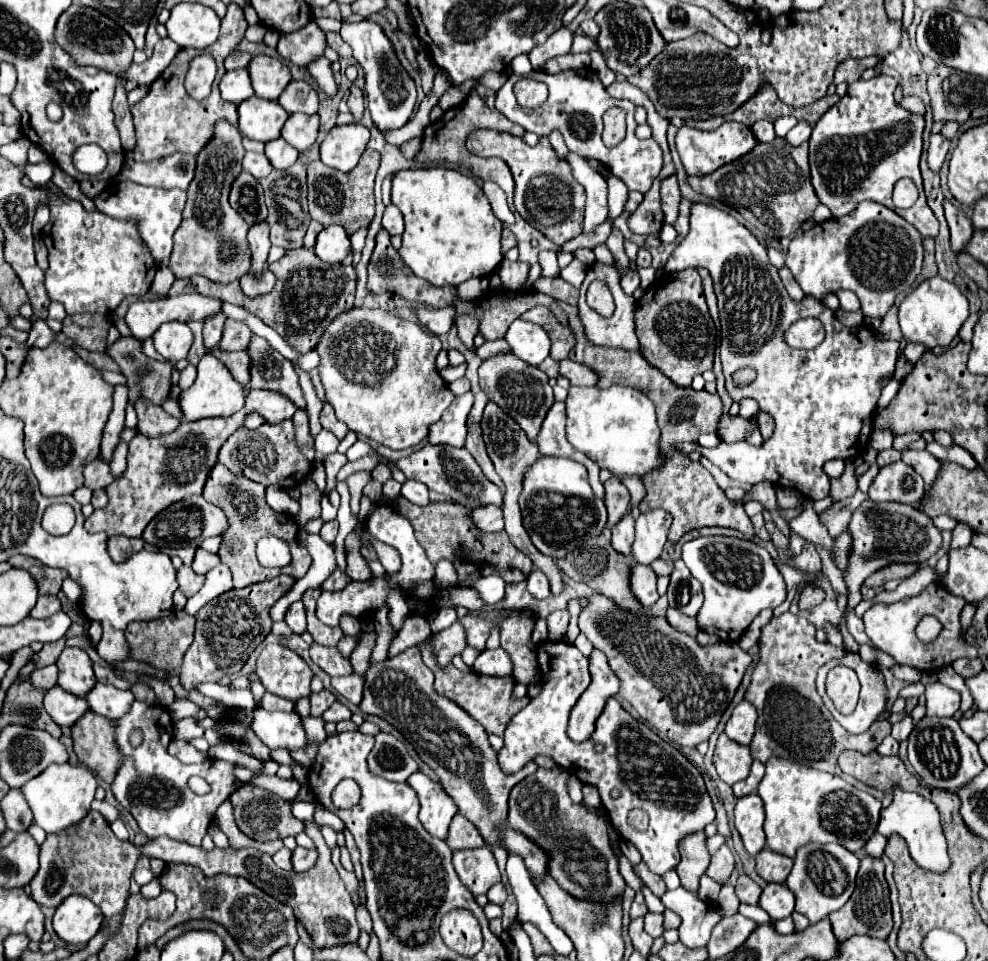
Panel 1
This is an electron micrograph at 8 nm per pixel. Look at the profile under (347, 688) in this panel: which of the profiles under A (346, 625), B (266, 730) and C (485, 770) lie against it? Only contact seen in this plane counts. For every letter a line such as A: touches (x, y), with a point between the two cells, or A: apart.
A: apart
B: apart
C: touches (363, 691)

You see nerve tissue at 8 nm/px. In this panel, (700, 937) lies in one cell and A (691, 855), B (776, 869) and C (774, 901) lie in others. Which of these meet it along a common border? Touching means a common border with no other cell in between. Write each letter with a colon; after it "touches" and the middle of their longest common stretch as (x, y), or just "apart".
A: touches (688, 889)
B: apart
C: apart

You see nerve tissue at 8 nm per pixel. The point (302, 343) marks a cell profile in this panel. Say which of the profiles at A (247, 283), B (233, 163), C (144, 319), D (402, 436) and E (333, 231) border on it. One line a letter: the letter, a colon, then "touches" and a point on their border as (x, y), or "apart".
A: touches (259, 294)
B: touches (213, 280)
C: touches (209, 295)
D: touches (330, 325)
E: touches (323, 260)

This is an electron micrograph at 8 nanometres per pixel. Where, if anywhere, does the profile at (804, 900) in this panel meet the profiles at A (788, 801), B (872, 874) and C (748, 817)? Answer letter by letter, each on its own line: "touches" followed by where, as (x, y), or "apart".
A: touches (826, 843)
B: touches (850, 895)
C: apart

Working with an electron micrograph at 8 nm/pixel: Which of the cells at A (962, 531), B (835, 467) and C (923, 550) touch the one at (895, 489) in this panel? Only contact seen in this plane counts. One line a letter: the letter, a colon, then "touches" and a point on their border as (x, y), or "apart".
A: apart
B: apart
C: touches (889, 501)

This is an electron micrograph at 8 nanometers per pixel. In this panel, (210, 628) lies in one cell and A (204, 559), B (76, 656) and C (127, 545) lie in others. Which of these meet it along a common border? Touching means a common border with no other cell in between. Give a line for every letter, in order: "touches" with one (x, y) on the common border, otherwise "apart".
A: apart
B: apart
C: apart

